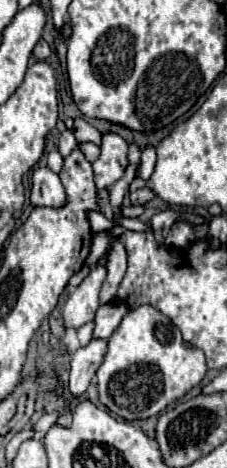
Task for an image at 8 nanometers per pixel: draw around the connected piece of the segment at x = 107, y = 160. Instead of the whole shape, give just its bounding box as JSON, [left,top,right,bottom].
[93,132,127,190]

